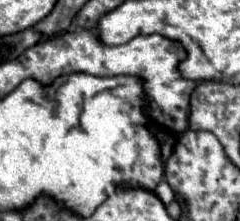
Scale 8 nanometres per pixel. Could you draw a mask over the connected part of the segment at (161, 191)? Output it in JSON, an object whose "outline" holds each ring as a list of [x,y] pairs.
{"outline":[[[162,180],[161,183],[159,183],[155,189],[155,194],[165,205],[168,205],[175,200],[175,193],[165,180]]]}

